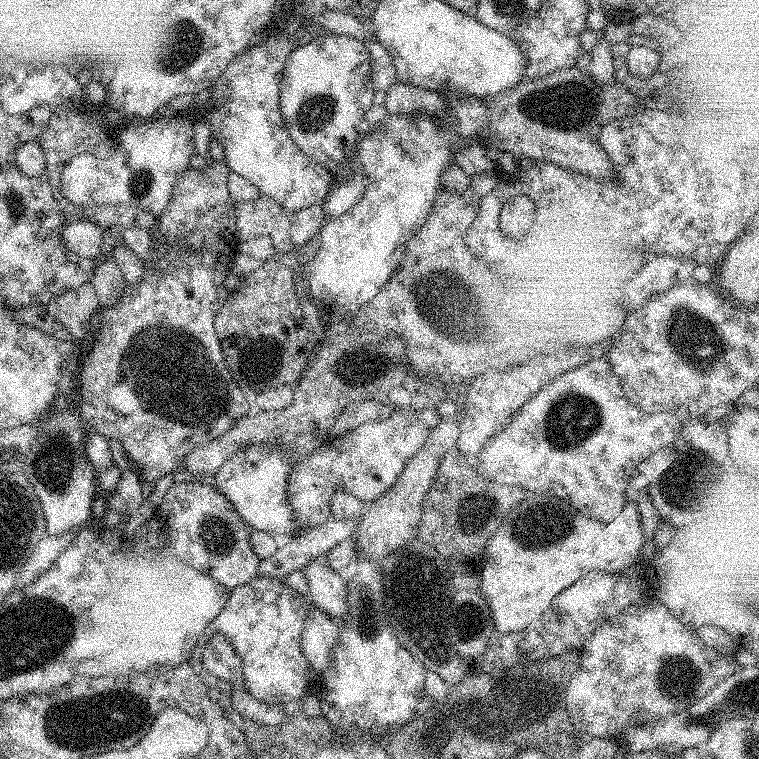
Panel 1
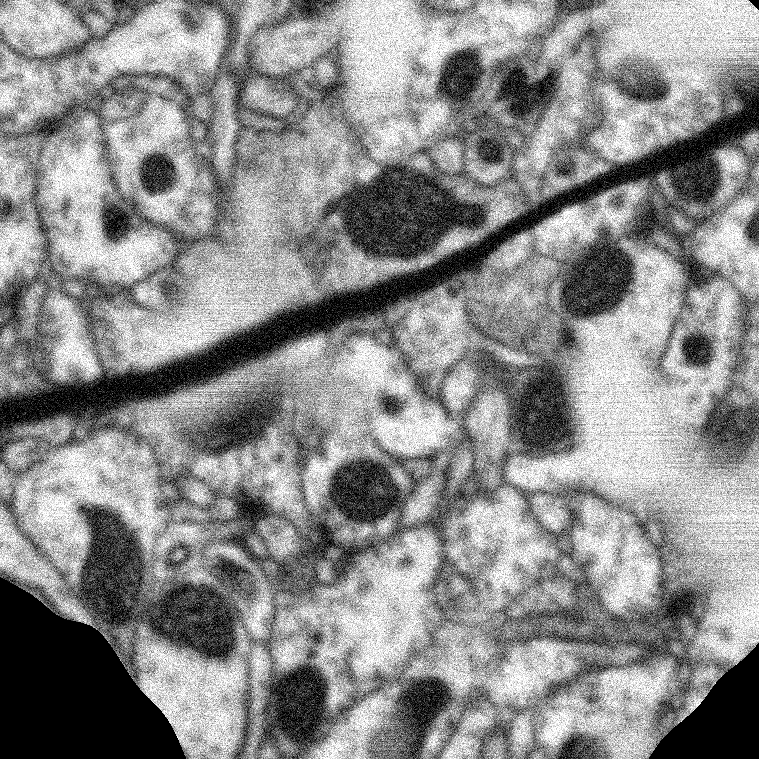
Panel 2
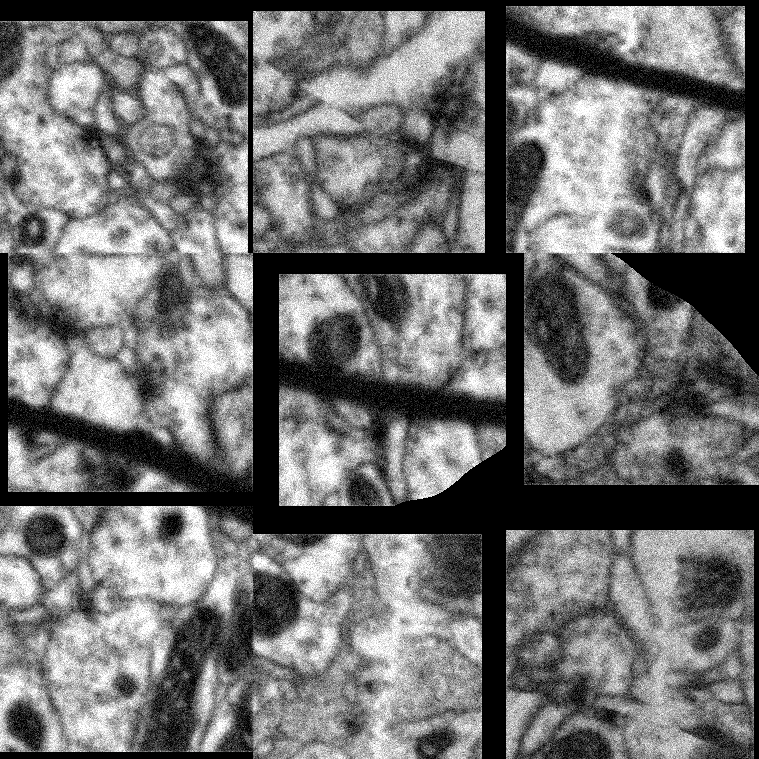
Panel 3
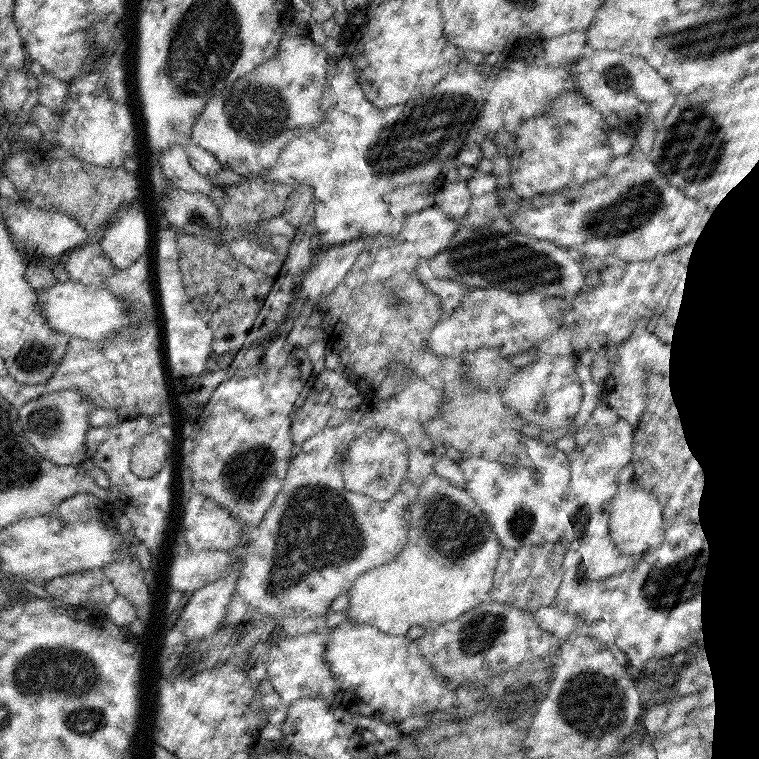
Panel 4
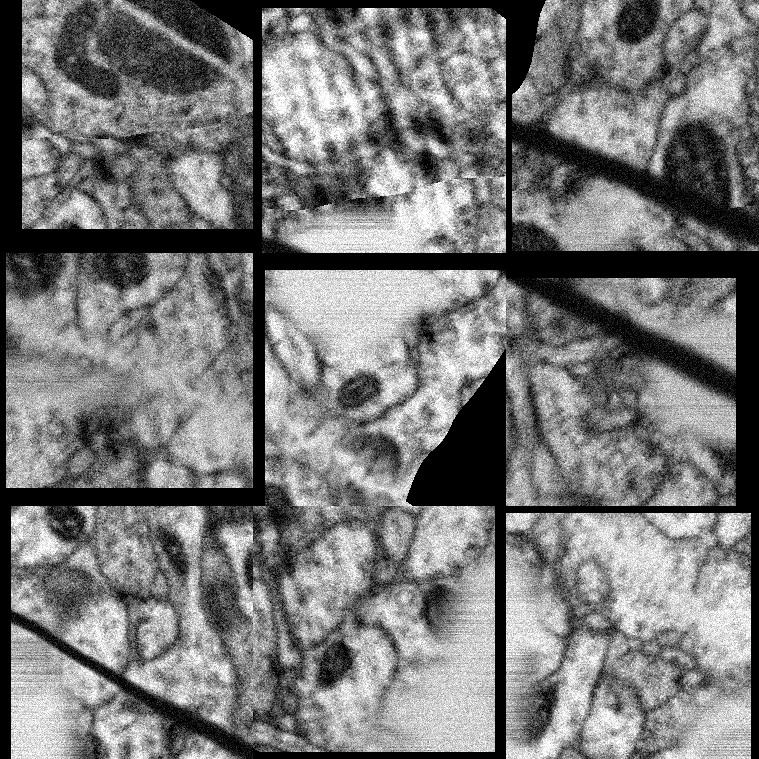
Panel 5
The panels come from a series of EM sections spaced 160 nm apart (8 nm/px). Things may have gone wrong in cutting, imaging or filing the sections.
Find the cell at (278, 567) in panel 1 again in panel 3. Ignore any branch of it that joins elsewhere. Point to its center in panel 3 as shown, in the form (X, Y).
(541, 727)

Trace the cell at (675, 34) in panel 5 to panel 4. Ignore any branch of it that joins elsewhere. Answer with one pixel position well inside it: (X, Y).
(560, 52)

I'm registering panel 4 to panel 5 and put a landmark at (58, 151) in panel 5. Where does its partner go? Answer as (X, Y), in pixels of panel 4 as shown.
(585, 410)

